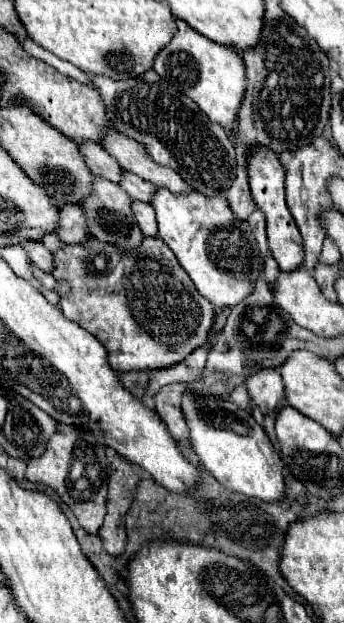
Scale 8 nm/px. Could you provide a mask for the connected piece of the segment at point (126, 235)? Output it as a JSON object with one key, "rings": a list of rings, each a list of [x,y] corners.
{"rings":[[[95,178],[93,184],[93,194],[81,202],[85,216],[89,220],[89,230],[93,236],[97,236],[99,240],[107,242],[107,244],[115,244],[119,248],[139,248],[139,244],[143,242],[143,232],[131,212],[131,196],[119,188],[119,184],[113,184],[111,180],[105,178]]]}

